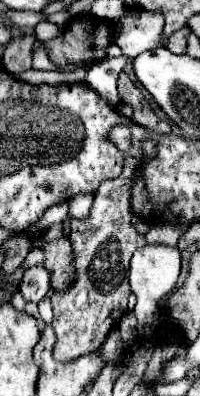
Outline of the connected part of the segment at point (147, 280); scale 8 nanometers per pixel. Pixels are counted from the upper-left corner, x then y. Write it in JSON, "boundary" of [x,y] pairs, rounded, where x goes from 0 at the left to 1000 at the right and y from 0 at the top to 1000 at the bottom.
{"boundary":[[[730,616],[720,626],[680,631],[680,641],[660,646],[640,707],[650,707],[660,737],[690,753],[670,793],[690,803],[690,848],[710,859],[740,848],[770,854],[770,833],[780,833],[790,798],[800,798],[800,763],[870,732],[890,697],[900,697],[900,631],[890,626],[820,621],[820,616],[790,616],[790,621]]]}

